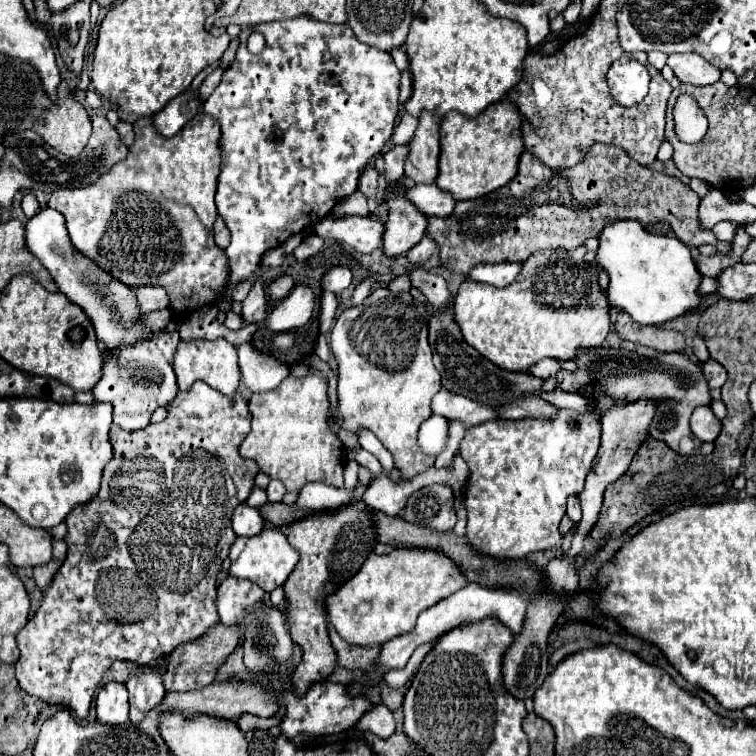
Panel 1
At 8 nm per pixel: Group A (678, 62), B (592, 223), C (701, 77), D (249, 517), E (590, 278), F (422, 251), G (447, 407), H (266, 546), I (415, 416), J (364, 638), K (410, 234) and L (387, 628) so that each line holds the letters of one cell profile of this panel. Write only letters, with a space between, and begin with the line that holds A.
A C
B
D
E
F
G
H
I
J L
K

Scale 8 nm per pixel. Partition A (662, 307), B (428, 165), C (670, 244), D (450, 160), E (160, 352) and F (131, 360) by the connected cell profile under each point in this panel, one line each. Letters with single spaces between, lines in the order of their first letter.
A C
B
D
E F

